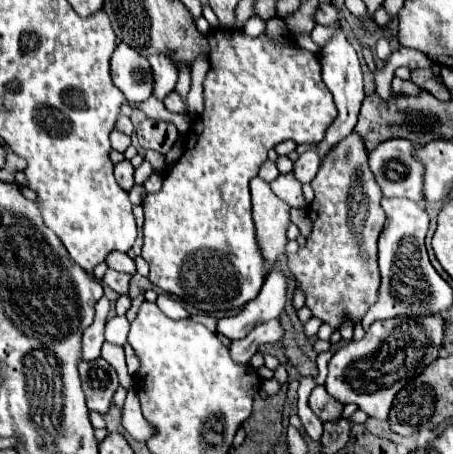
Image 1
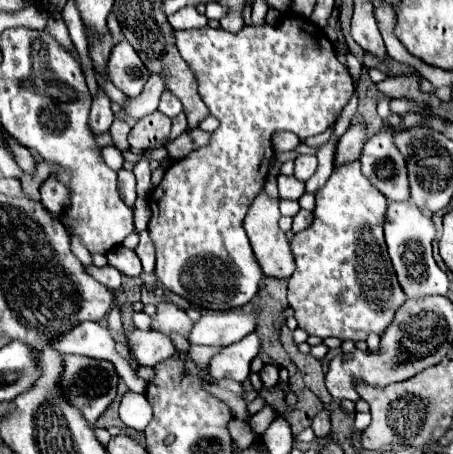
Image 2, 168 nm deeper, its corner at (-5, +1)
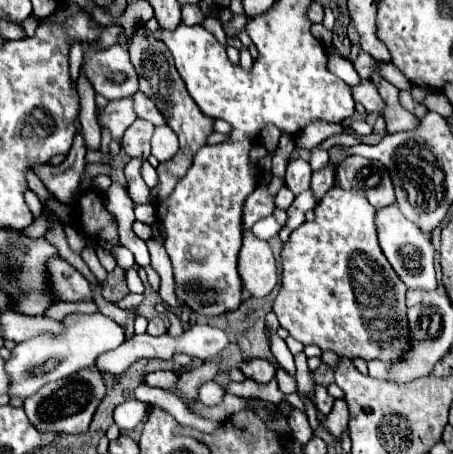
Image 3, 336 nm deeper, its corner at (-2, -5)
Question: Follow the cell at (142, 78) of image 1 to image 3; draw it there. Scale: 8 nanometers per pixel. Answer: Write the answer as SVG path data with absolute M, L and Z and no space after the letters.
M113 44L111 48L89 46L81 68L95 92L107 100L133 96L139 90L137 72L129 60L127 46L123 44Z

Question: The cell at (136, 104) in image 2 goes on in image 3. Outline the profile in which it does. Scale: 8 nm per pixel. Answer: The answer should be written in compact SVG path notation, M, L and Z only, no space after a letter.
M119 98L119 100L111 100L105 108L97 110L97 120L103 128L107 128L111 132L111 140L119 142L123 138L123 132L135 122L135 114L133 114L133 100L131 98Z

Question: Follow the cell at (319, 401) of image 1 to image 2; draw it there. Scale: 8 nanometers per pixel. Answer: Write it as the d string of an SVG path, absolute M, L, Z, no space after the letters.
M324 408L324 410L320 410L320 412L316 414L316 418L314 418L314 422L312 422L312 430L314 430L316 436L320 436L320 438L324 438L324 436L330 434L330 410L328 410L328 408Z

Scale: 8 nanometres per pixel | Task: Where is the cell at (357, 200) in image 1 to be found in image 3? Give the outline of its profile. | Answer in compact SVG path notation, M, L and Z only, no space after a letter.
M333 186L315 206L315 220L293 230L281 248L281 290L273 300L273 312L279 324L293 338L301 342L303 334L303 344L315 344L323 352L333 350L349 360L363 358L365 362L381 360L385 364L393 364L403 360L411 346L405 306L407 286L395 274L379 248L373 218L375 208L369 206L365 198Z

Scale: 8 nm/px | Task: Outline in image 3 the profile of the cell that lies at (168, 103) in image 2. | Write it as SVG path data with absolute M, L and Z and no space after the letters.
M135 92L131 98L133 98L133 110L135 110L137 118L143 118L143 120L151 122L153 126L165 124L165 118L161 118L161 112L157 110L157 106L153 106L153 102L149 102L149 98L145 98L145 94Z

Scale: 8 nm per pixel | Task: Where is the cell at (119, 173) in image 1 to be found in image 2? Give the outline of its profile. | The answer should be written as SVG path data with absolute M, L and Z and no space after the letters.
M124 168L118 170L118 188L120 188L122 200L132 208L136 200L136 176Z

